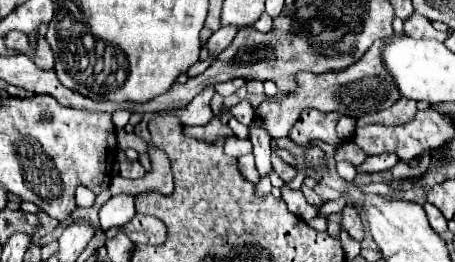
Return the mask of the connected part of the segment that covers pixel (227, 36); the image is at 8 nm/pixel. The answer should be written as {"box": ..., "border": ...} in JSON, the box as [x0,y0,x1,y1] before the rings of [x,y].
{"box":[206,26,238,56],"border":[[[222,26],[222,28],[220,28],[218,32],[214,32],[214,34],[210,36],[210,40],[206,42],[208,50],[210,50],[210,52],[214,52],[214,54],[218,56],[222,50],[226,50],[226,48],[228,48],[228,44],[234,40],[236,32],[238,32],[238,28],[236,28],[236,26]]]}

